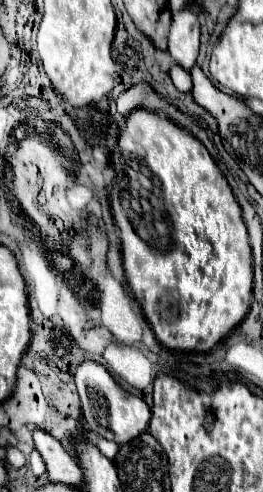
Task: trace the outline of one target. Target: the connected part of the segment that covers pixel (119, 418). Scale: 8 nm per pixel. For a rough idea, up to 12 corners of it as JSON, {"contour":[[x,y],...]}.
{"contour":[[97,362],[75,372],[83,420],[117,444],[137,438],[149,406]]}

